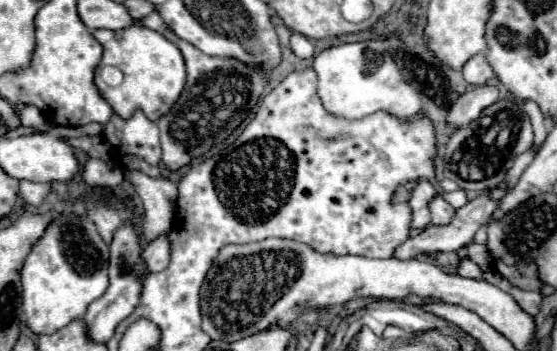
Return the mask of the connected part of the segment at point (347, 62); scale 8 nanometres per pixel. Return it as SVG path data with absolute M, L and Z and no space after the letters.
M389 36L385 40L369 40L363 44L341 44L335 48L323 50L313 60L313 70L317 74L319 86L317 94L329 114L347 120L359 120L363 116L375 112L395 114L395 118L403 118L403 122L411 120L421 112L419 92L403 82L401 72L397 70L391 52L401 48L401 40L397 36Z

